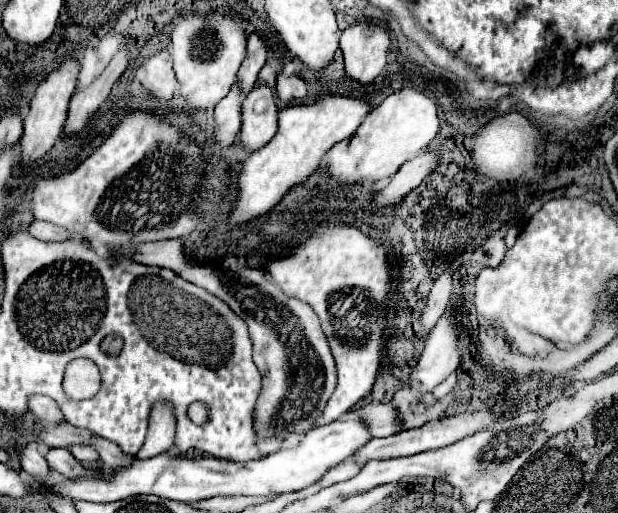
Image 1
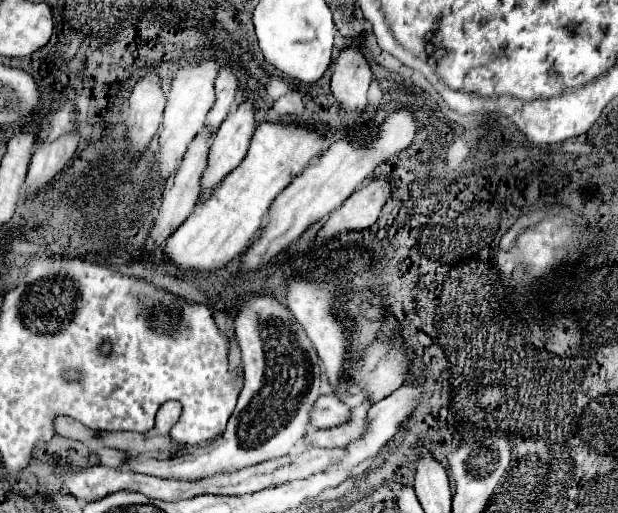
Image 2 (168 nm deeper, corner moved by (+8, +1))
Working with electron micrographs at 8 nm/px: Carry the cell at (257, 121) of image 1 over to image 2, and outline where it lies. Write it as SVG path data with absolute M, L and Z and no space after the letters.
M252 100L242 102L216 132L208 156L208 168L202 176L202 194L208 194L228 172L232 172L248 154L252 132L256 130L256 106Z

